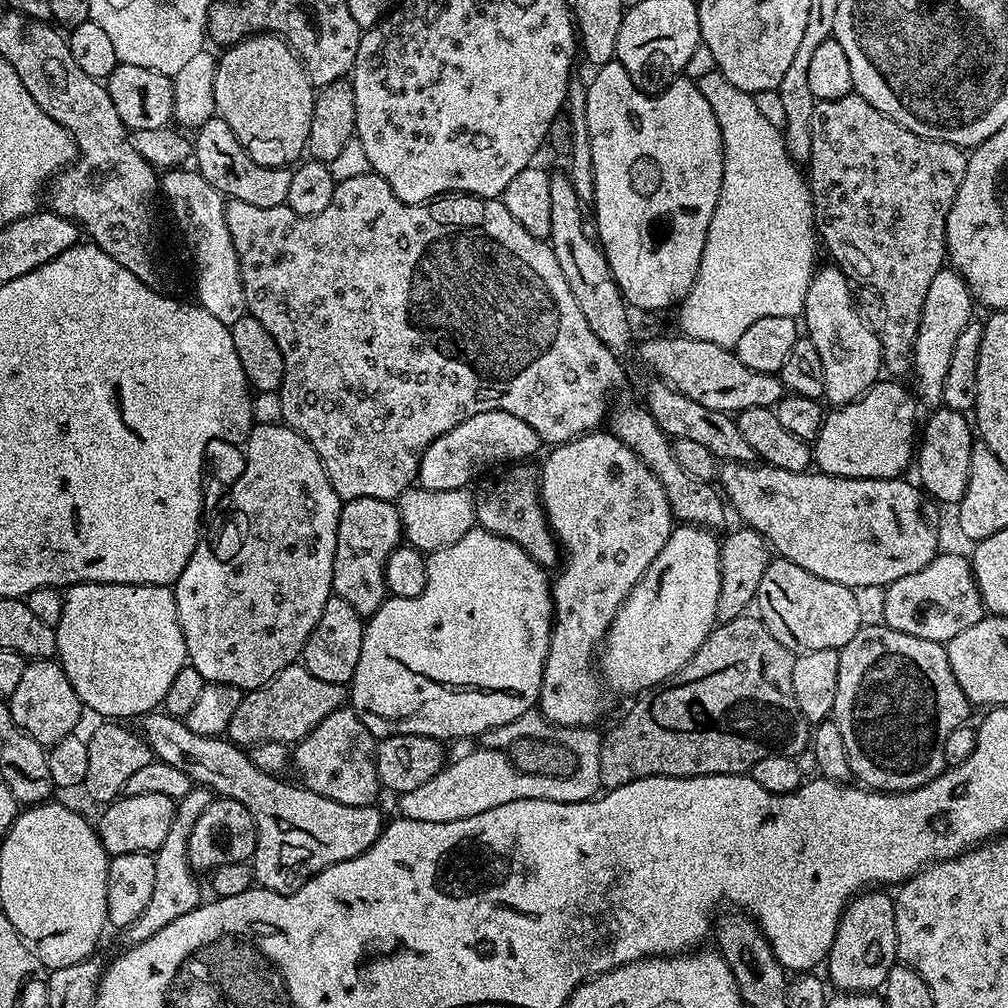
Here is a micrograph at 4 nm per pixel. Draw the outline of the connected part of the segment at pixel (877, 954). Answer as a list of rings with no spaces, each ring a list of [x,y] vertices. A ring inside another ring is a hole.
[[[865,890],[848,901],[840,920],[836,924],[834,942],[828,951],[827,979],[831,987],[841,993],[875,993],[883,989],[886,974],[898,963],[896,959],[896,927],[894,914],[896,902],[884,890]]]

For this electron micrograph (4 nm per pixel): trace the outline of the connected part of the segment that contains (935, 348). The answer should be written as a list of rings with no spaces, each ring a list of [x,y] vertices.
[[[945,266],[938,274],[934,274],[922,306],[918,338],[912,344],[912,372],[916,376],[914,392],[921,401],[924,399],[931,406],[939,405],[942,401],[942,382],[950,366],[950,354],[954,354],[954,342],[958,342],[958,334],[962,334],[962,330],[966,330],[968,323],[974,319],[972,308],[972,291],[955,268]]]

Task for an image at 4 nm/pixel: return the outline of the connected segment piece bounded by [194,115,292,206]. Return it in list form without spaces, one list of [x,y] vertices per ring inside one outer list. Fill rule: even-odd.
[[[212,115],[200,127],[195,129],[194,136],[194,164],[195,167],[214,186],[220,195],[228,200],[250,202],[250,206],[278,206],[288,203],[290,194],[290,178],[292,168],[271,168],[262,166],[246,154],[246,150],[234,138],[234,130],[226,126],[226,122],[217,115]]]

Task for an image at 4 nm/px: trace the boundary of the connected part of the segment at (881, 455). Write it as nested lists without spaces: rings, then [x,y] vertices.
[[[877,381],[853,403],[829,411],[813,443],[813,461],[823,474],[859,480],[891,480],[911,465],[916,444],[915,395],[899,381]]]

